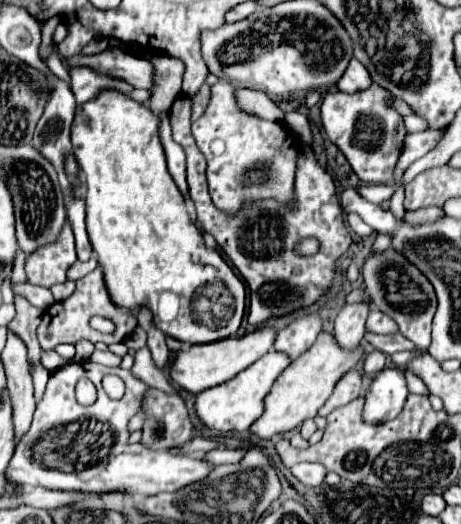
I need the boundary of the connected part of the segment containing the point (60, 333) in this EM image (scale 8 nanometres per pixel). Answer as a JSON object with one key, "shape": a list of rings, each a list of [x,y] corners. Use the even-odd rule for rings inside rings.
{"shape":[[[96,269],[96,271],[92,271],[86,277],[76,281],[76,291],[64,303],[62,301],[54,303],[54,309],[50,309],[50,313],[44,313],[44,319],[38,327],[38,341],[40,341],[40,347],[43,350],[53,350],[58,343],[76,343],[78,339],[90,339],[93,344],[101,341],[106,345],[111,345],[124,341],[126,335],[130,335],[136,325],[138,325],[138,321],[130,311],[118,309],[110,301],[108,293],[106,293],[102,271]],[[96,315],[104,317],[104,319],[110,319],[116,325],[116,331],[112,335],[102,335],[100,331],[92,329],[90,319],[96,317]]]}

